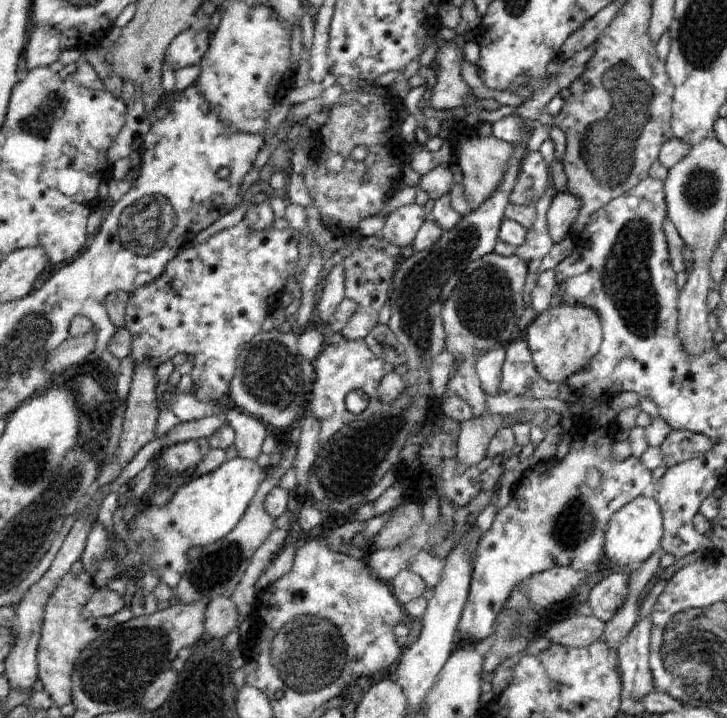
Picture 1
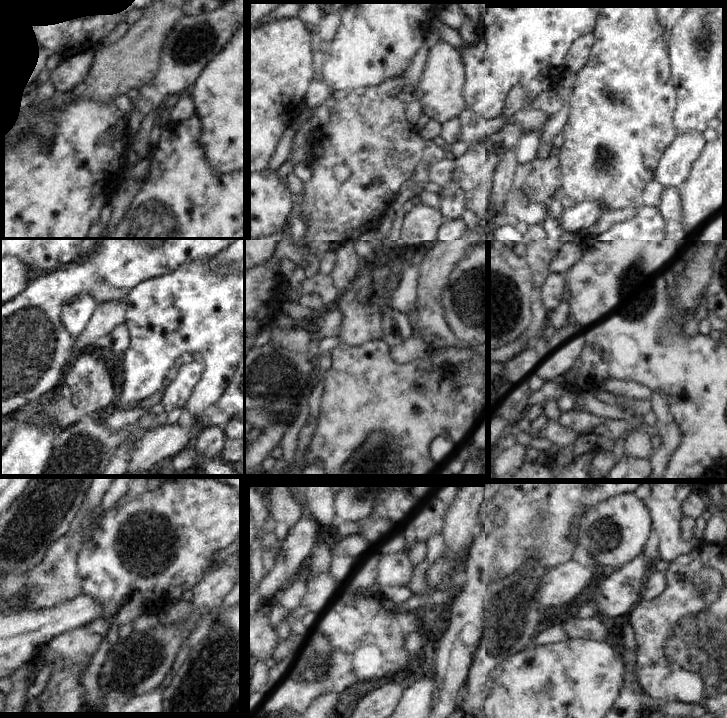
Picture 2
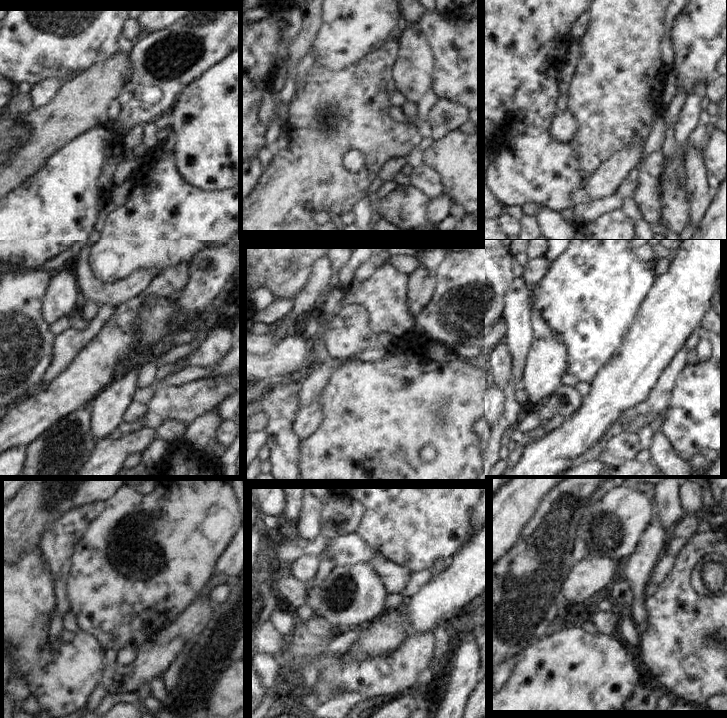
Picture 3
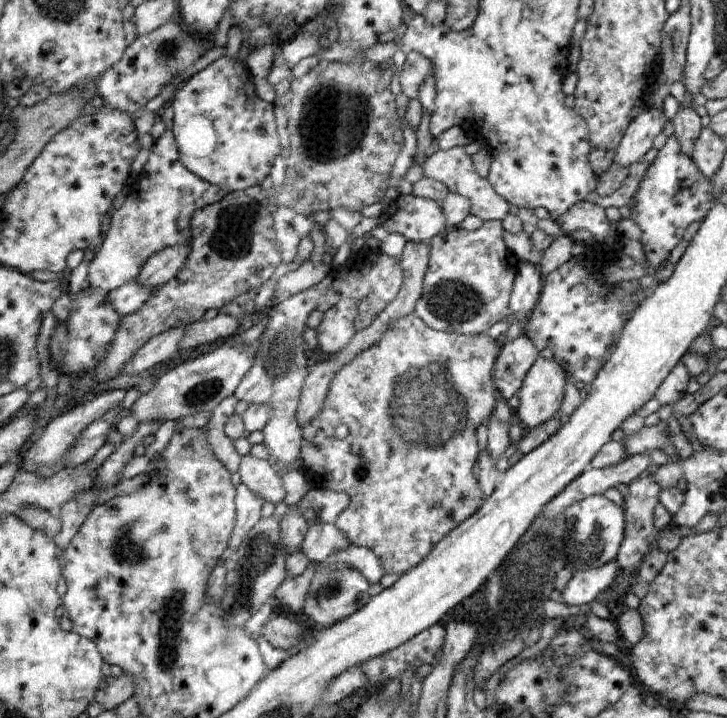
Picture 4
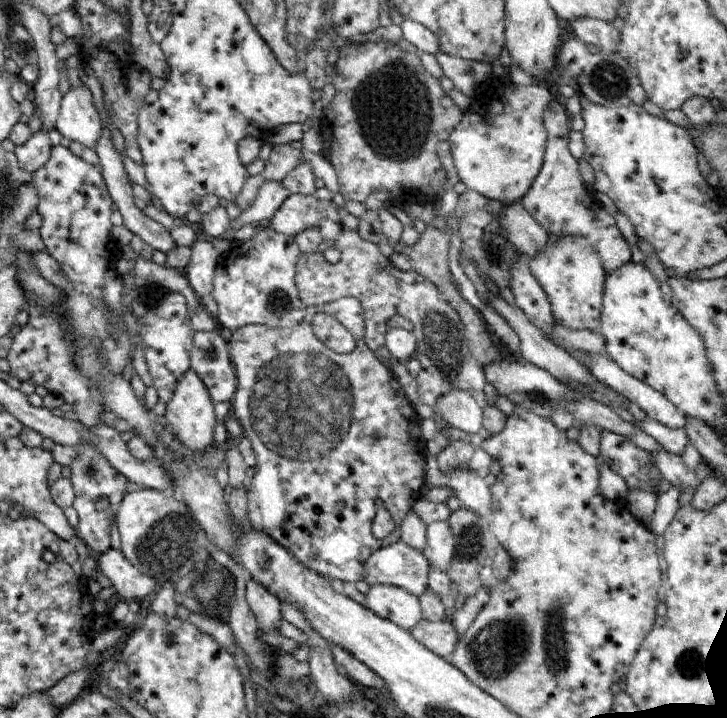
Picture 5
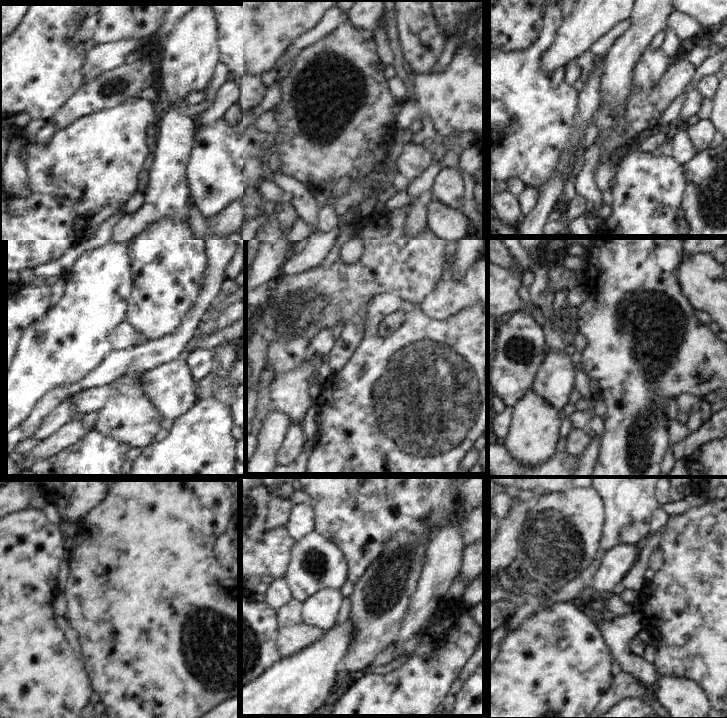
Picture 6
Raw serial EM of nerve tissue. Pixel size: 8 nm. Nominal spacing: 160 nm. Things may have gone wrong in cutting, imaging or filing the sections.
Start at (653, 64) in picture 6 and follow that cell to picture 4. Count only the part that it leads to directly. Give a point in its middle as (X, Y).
(646, 127)

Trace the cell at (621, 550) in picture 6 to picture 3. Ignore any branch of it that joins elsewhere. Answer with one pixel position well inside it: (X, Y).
(590, 575)

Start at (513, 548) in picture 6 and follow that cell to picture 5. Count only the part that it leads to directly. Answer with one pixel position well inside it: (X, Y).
(265, 606)

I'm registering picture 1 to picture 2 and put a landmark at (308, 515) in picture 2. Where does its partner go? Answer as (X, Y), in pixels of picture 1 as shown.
(289, 496)

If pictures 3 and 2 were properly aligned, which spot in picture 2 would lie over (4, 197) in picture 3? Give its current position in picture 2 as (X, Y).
(16, 186)

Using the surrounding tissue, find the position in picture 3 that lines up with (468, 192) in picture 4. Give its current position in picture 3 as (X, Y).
(460, 182)

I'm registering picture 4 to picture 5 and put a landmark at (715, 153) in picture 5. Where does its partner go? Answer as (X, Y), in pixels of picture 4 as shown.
(11, 153)

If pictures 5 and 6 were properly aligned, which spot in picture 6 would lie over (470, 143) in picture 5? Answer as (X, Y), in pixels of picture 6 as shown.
(253, 144)

